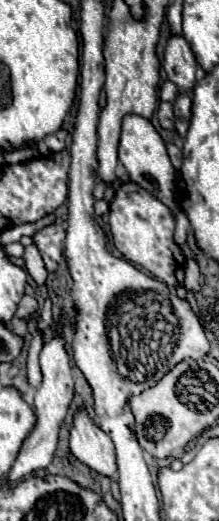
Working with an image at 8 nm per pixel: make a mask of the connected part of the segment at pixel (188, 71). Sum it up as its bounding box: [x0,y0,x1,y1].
[163,36,197,94]

